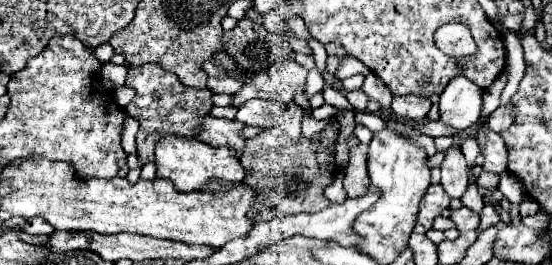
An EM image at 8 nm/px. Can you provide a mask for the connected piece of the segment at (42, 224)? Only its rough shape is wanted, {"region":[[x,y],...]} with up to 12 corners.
{"region":[[38,218],[24,224],[24,232],[32,236],[52,234],[55,229]]}

